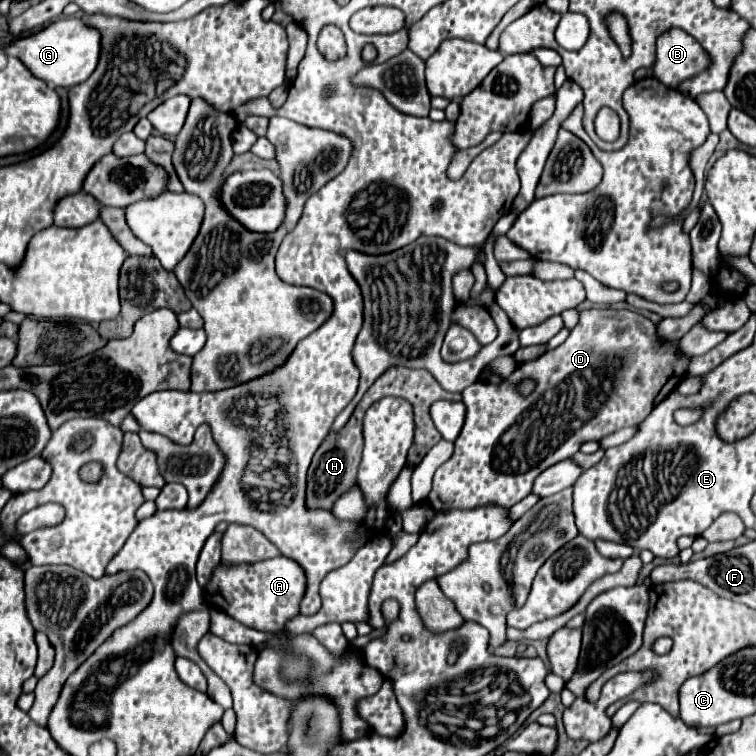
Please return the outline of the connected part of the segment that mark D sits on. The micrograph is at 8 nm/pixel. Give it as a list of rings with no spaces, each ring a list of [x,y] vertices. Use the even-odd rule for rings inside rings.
[[[583,310],[579,314],[579,324],[571,330],[569,338],[555,350],[549,350],[545,352],[541,358],[533,360],[533,362],[525,362],[525,364],[519,364],[515,368],[515,372],[505,378],[505,382],[499,382],[499,384],[491,384],[491,382],[485,382],[485,380],[477,380],[475,384],[471,384],[469,388],[463,390],[463,404],[467,408],[467,418],[465,418],[465,426],[459,434],[459,438],[455,440],[455,452],[453,456],[437,468],[435,472],[435,478],[433,478],[433,490],[429,494],[429,506],[437,512],[445,512],[445,510],[469,510],[469,508],[481,508],[481,506],[487,506],[487,504],[495,504],[495,506],[501,506],[501,508],[511,508],[513,504],[517,504],[519,500],[523,500],[527,494],[531,494],[531,486],[533,486],[533,480],[549,466],[565,460],[565,458],[571,458],[575,452],[579,452],[579,446],[583,442],[589,442],[589,440],[601,440],[603,436],[607,434],[613,434],[625,426],[637,426],[639,422],[643,422],[651,410],[667,396],[673,392],[673,388],[685,378],[687,374],[687,366],[689,366],[689,360],[691,356],[685,354],[679,346],[679,340],[675,342],[661,342],[659,336],[657,336],[657,330],[655,330],[655,324],[637,314],[637,312],[631,312],[631,310]],[[523,380],[533,380],[535,382],[535,388],[531,394],[523,396],[519,394],[519,382]]]

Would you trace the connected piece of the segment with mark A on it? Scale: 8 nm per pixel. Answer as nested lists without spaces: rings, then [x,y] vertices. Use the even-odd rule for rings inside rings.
[[[277,556],[277,558],[253,562],[253,564],[219,564],[213,570],[213,576],[209,578],[209,584],[203,586],[203,598],[207,606],[225,612],[227,616],[235,618],[237,622],[249,628],[255,628],[261,632],[277,632],[277,634],[283,630],[289,618],[299,614],[299,602],[303,594],[305,594],[305,572],[299,564],[295,564],[285,556]]]

